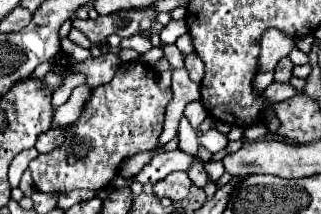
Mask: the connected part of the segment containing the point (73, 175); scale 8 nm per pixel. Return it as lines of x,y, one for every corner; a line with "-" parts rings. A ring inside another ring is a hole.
139,61
123,63
123,67
119,67
119,73
115,73
115,77
107,85
99,85
91,91
91,99
85,103
79,121
67,131
65,143
59,149
47,155
39,155
37,159
31,161
29,169
33,175
35,187
43,193
59,193
59,195
65,195
73,189
93,189
93,191
103,189
117,175
119,165
125,159
133,157
135,153
155,149
159,145
165,109
171,99
173,99
173,91
161,89
157,85
157,77
151,67
145,67

